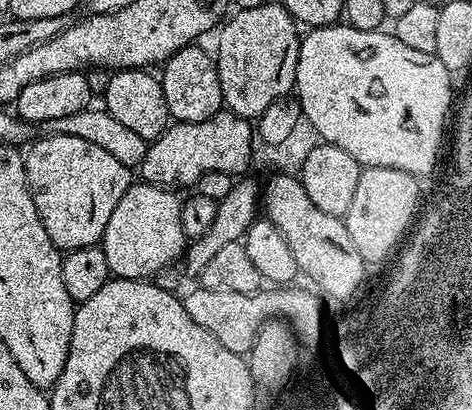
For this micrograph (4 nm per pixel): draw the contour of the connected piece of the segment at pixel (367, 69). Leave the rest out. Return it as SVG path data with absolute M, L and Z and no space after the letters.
M335 24L332 26L315 26L309 31L310 35L303 37L298 43L298 63L296 64L296 80L294 81L294 90L300 105L302 105L302 116L305 125L310 125L322 142L331 142L336 148L344 148L348 156L357 160L359 166L365 168L368 166L383 166L384 168L396 168L403 170L415 176L430 174L434 170L434 165L438 162L438 153L443 153L444 138L442 142L442 133L447 133L448 122L446 126L446 117L451 117L452 106L450 110L450 78L452 72L444 68L444 64L438 58L438 55L416 52L416 48L408 48L392 32L385 29L380 30L357 30L345 24Z

